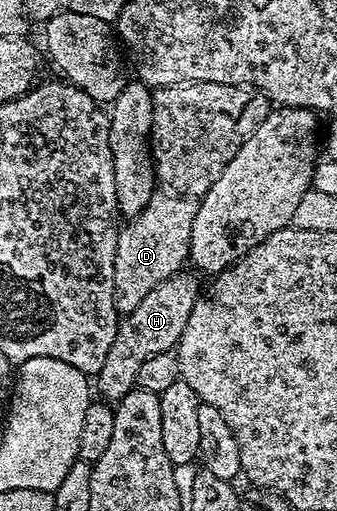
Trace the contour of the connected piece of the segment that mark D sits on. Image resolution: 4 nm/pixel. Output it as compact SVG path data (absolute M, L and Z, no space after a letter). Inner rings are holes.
M168 189L158 190L143 209L120 228L115 249L115 277L113 300L118 316L131 313L163 281L177 274L186 266L191 241L191 225L195 225L197 203Z

